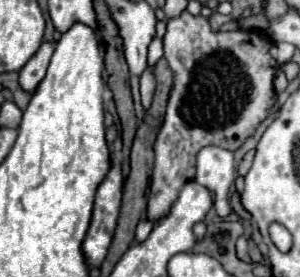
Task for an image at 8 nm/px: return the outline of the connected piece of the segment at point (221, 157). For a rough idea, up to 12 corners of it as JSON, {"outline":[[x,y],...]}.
{"outline":[[205,146],[197,154],[195,180],[215,192],[215,212],[227,218],[233,152]]}

